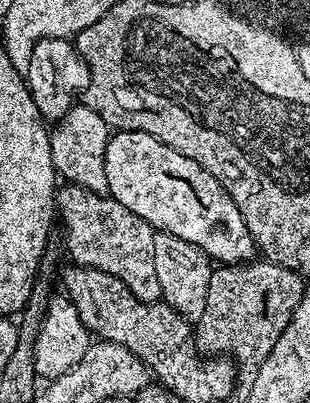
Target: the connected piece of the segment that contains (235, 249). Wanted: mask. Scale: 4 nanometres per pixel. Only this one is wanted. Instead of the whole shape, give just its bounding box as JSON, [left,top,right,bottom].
[104,130,255,265]

